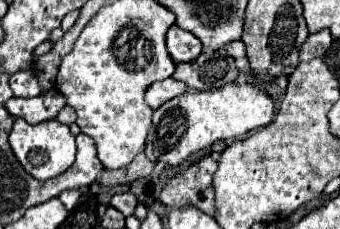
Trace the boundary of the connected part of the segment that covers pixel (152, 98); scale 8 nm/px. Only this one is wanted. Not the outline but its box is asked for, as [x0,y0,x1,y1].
[145,77,187,109]

